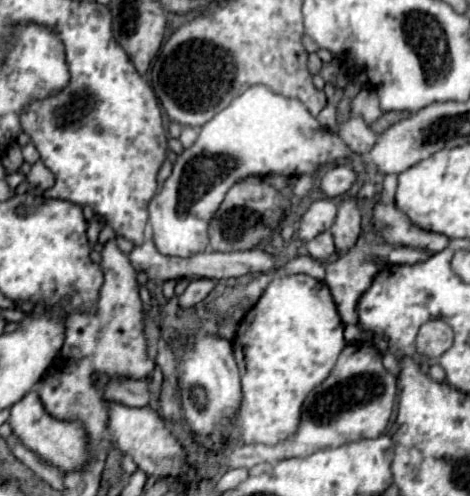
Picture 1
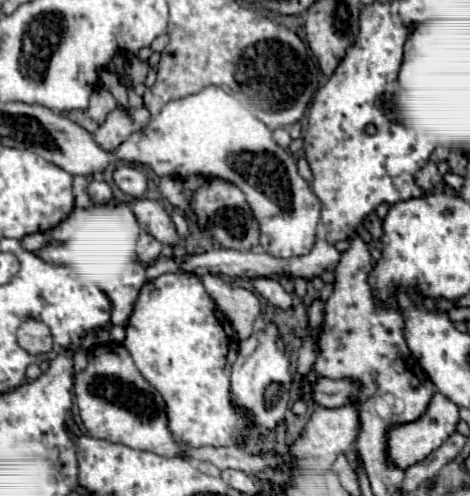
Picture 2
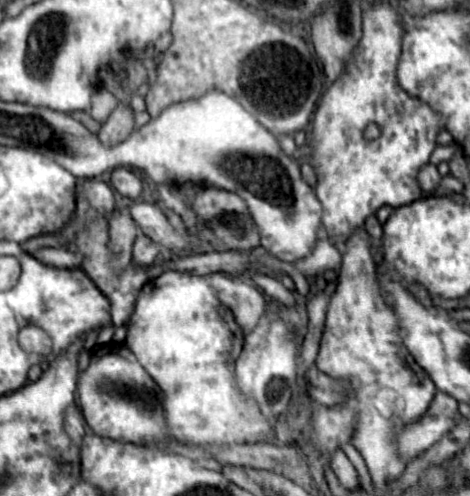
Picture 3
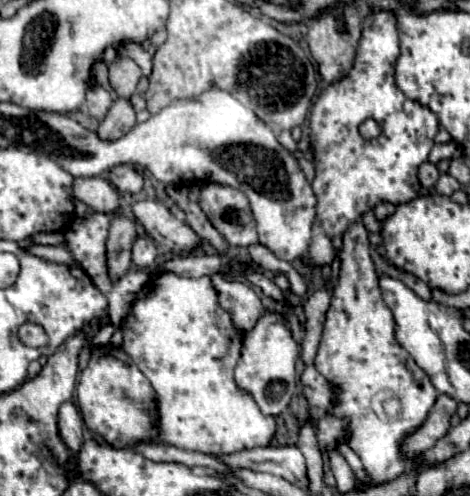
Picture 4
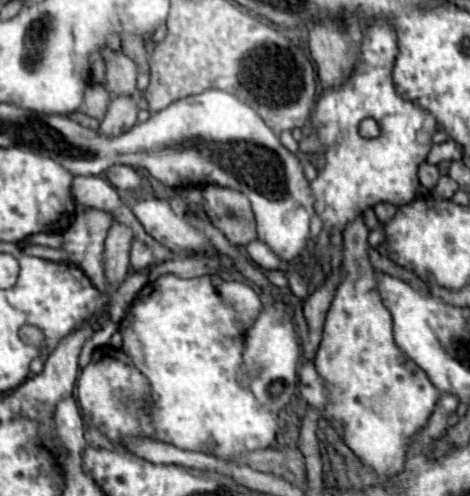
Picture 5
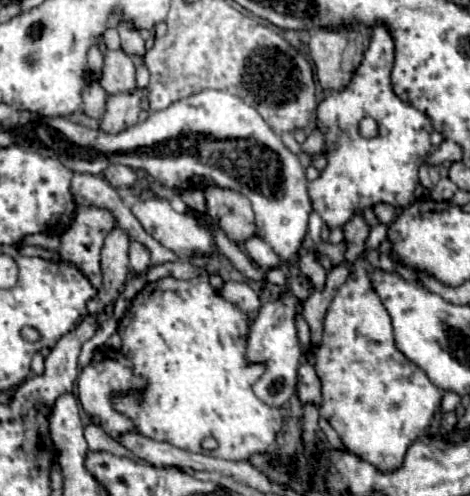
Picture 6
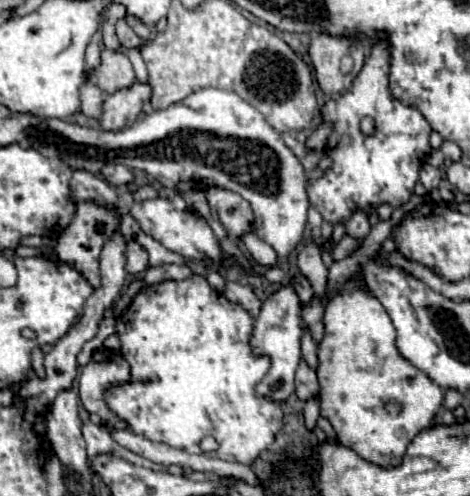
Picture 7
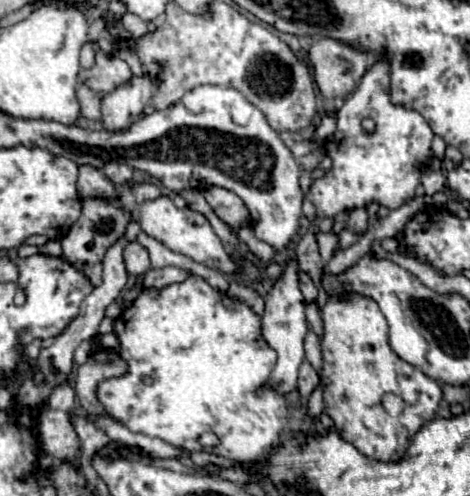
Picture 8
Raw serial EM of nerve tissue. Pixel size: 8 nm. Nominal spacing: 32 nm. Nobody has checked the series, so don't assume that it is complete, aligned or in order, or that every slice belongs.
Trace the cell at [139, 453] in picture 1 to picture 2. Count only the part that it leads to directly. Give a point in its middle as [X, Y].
[330, 432]

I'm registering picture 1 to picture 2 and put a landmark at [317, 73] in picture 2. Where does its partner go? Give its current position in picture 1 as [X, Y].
[152, 73]

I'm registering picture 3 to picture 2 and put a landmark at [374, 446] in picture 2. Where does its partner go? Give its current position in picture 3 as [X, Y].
[375, 442]

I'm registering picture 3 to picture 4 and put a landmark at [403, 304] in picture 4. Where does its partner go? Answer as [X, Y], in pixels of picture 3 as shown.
[402, 305]

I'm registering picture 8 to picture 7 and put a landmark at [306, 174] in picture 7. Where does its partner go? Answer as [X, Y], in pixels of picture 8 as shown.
[302, 173]

